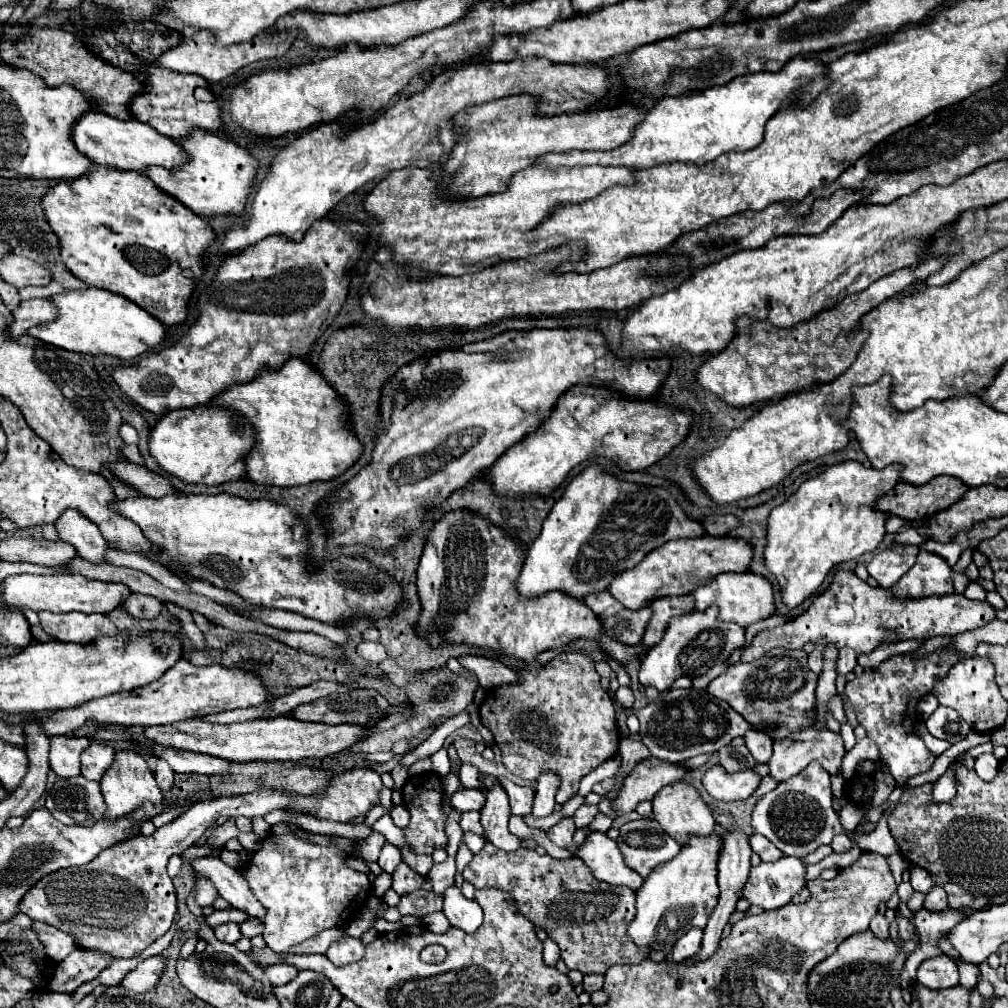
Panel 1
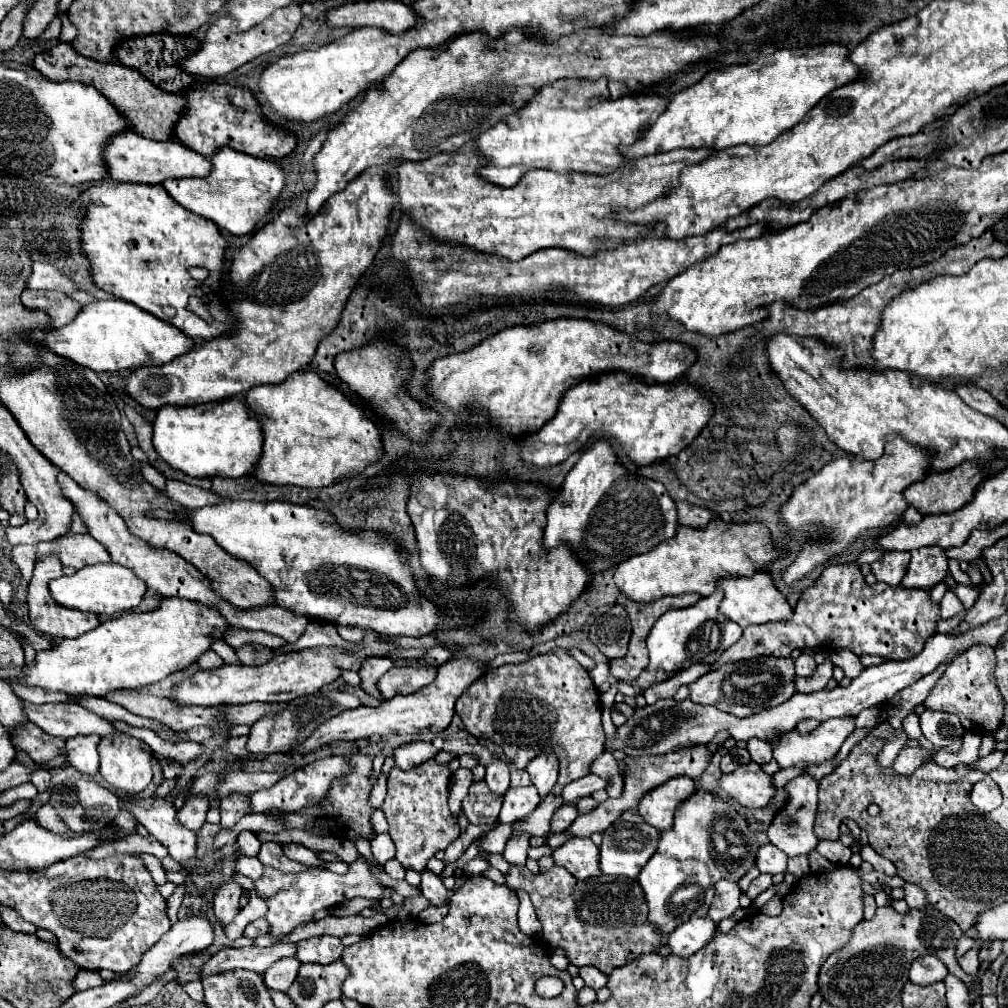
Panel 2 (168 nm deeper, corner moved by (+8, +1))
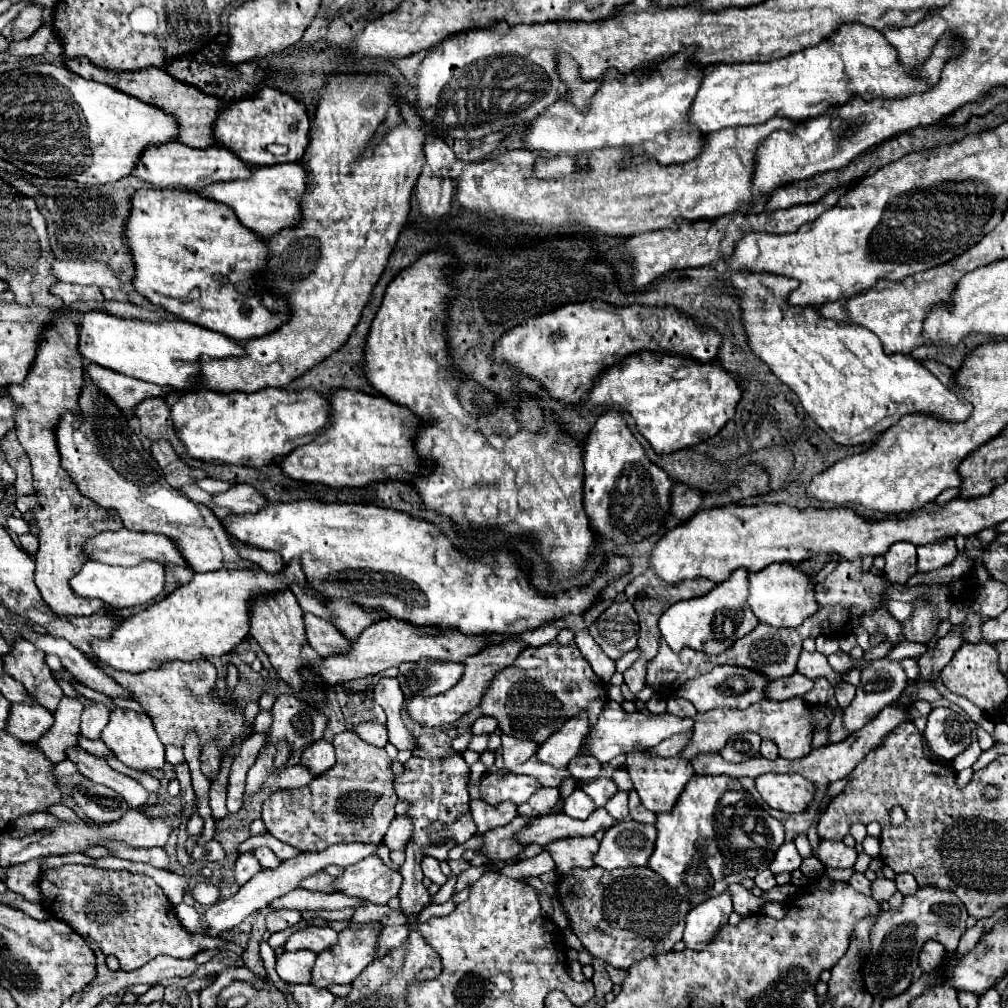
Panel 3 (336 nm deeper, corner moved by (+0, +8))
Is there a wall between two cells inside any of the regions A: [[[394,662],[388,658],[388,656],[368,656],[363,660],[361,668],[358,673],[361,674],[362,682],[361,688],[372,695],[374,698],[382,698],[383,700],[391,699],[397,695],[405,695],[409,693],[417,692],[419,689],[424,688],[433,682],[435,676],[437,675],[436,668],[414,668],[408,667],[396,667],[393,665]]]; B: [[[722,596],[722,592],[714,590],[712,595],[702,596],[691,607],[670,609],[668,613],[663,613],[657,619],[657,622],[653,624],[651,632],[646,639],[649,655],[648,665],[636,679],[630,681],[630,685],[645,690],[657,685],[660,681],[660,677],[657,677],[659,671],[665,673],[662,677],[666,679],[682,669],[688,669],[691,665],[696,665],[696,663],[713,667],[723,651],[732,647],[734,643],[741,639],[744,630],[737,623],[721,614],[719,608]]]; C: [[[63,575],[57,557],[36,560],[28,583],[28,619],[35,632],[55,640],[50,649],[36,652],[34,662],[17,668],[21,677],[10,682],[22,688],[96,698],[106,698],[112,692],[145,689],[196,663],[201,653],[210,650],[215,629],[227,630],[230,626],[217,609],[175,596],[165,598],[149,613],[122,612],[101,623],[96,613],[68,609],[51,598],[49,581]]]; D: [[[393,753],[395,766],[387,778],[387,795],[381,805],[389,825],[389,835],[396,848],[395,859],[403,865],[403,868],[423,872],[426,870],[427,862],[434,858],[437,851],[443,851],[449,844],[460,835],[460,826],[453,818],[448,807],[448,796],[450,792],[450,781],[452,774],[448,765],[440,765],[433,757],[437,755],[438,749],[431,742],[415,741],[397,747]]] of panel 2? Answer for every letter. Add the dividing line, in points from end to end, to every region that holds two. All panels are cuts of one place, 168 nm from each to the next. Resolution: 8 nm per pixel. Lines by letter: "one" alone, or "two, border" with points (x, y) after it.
A: two, border (393, 666), (375, 683), (375, 687), (382, 697)
B: one
C: two, border (101, 623), (78, 636), (58, 637), (55, 639)
D: two, border (432, 759), (428, 758), (406, 770), (394, 767)

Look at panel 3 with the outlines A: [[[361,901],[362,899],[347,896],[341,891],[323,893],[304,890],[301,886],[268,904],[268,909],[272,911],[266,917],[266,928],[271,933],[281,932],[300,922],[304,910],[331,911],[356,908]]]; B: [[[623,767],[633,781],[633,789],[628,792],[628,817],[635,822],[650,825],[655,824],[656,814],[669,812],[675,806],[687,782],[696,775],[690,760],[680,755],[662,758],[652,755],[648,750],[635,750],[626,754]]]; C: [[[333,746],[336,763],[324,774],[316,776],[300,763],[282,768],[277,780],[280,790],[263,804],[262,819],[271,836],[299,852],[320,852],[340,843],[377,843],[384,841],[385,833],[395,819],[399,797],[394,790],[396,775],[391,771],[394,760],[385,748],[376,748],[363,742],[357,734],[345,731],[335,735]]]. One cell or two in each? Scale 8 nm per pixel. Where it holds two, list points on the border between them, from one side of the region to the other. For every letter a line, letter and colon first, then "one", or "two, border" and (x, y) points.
A: two, border (272, 911), (277, 908), (293, 908), (301, 912)
B: two, border (633, 788), (640, 801), (655, 815)
C: two, border (316, 776), (302, 787), (280, 789)

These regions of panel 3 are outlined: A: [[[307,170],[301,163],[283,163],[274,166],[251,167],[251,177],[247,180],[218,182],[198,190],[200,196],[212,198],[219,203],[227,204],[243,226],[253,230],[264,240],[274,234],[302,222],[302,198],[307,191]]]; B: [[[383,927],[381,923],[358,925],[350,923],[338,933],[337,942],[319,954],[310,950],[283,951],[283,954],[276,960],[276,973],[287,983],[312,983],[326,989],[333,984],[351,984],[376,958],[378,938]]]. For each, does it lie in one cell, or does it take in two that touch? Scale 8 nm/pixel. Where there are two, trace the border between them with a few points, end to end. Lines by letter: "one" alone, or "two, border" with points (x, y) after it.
A: one
B: two, border (318, 954), (311, 968), (311, 982)

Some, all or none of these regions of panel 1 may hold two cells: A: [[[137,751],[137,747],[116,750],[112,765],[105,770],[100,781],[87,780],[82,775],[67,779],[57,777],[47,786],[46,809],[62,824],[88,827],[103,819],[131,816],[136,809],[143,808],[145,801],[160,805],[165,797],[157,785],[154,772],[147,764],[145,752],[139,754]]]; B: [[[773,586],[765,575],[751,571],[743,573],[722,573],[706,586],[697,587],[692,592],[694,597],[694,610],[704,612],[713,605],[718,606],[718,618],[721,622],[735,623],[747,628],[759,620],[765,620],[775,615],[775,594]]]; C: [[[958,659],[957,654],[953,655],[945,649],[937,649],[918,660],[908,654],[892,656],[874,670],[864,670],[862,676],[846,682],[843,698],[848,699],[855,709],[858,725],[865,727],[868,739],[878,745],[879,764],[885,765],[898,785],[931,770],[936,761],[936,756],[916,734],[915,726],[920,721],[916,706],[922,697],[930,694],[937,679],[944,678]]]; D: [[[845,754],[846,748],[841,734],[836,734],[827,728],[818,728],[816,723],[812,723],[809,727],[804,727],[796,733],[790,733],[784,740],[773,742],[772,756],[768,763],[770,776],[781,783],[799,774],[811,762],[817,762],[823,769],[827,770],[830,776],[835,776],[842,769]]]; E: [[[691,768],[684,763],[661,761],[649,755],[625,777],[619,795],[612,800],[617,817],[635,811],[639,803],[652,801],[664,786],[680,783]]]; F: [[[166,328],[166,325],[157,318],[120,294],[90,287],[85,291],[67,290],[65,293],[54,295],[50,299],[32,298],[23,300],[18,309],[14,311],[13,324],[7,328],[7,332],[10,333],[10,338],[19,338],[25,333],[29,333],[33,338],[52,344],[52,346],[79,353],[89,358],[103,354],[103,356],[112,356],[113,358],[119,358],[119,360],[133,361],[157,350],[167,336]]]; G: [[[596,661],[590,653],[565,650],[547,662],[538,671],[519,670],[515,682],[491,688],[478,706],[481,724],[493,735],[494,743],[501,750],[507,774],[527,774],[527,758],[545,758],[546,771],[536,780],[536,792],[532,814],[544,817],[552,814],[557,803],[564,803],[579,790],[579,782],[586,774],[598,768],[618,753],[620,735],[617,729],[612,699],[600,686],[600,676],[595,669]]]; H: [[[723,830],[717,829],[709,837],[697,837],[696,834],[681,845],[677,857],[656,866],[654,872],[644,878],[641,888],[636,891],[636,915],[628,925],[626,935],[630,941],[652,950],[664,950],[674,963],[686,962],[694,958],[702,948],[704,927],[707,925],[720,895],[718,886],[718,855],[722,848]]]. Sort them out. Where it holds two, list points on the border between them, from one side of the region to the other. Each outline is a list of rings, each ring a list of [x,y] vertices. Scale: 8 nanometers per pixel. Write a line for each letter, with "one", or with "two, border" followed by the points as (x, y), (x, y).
A: two, border (100, 781), (99, 785), (105, 804), (104, 818)
B: one
C: one
D: one
E: one
F: two, border (49, 300), (57, 309), (57, 316), (52, 321), (34, 325), (28, 332)
G: two, border (550, 771), (552, 770), (557, 775), (560, 782), (555, 794), (556, 803)
H: two, border (703, 929), (700, 926), (689, 929), (672, 946), (669, 954)

